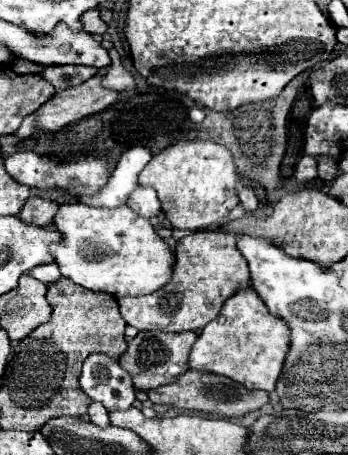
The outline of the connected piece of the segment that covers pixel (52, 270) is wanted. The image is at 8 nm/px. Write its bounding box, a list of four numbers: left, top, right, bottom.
[30,262,62,284]

